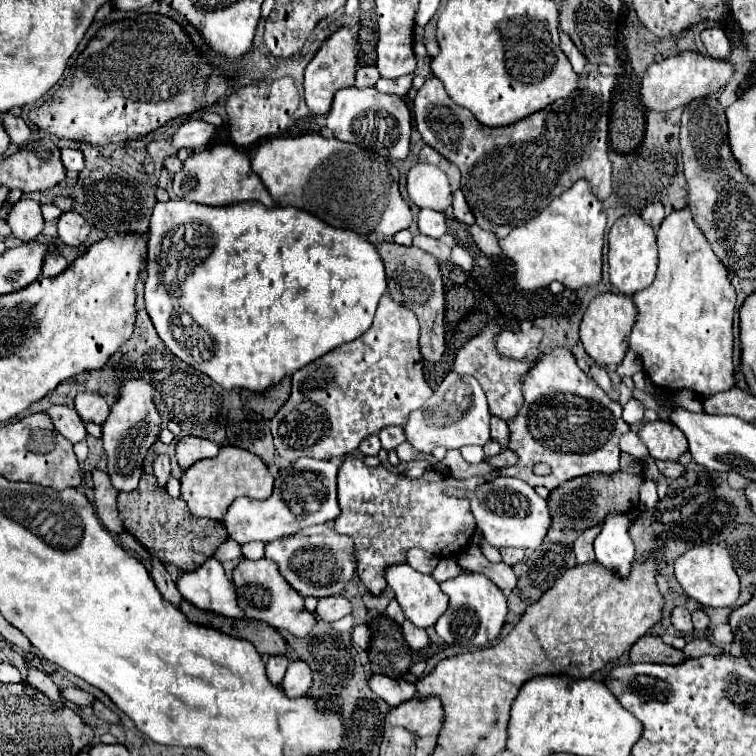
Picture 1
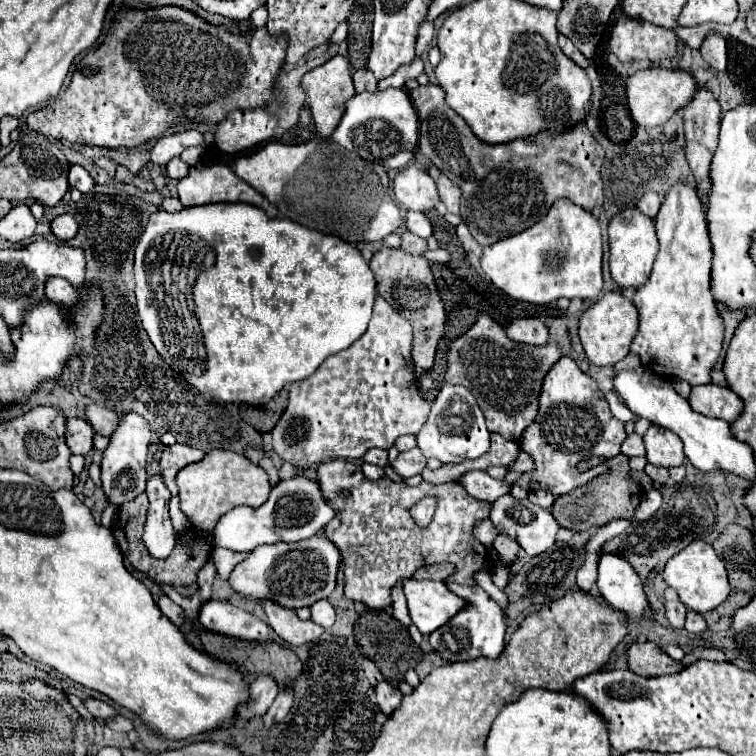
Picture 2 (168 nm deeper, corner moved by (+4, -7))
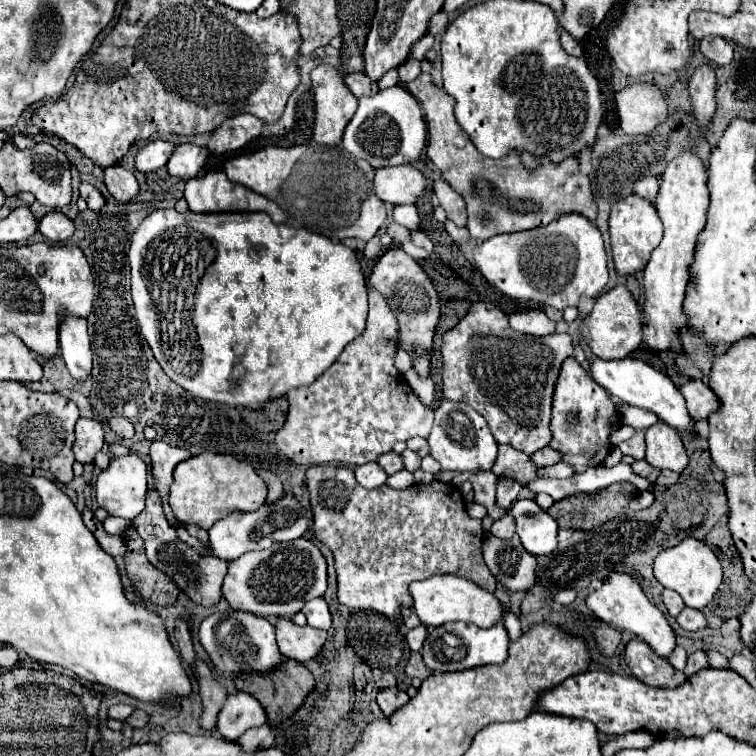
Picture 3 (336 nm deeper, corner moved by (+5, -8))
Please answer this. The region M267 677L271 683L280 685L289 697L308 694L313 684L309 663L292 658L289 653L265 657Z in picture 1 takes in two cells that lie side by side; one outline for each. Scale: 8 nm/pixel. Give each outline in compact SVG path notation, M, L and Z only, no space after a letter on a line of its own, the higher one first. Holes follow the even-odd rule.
M289 653L265 657L267 677L271 683L280 685L290 665L291 658Z
M291 658L285 677L280 687L289 697L297 697L308 694L313 684L313 673L309 663L301 659Z

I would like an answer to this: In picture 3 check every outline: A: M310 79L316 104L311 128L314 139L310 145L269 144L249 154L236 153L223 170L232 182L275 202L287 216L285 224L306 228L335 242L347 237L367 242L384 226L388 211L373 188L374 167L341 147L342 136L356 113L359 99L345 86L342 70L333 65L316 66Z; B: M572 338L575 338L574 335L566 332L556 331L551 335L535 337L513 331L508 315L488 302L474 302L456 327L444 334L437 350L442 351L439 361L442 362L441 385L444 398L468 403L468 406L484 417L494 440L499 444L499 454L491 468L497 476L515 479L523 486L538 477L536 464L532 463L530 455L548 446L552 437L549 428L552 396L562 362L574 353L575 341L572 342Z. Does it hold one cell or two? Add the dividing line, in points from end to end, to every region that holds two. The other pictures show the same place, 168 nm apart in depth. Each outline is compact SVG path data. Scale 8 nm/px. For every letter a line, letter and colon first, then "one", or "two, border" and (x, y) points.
A: two, border (311, 142), (322, 145), (340, 144)
B: two, border (499, 444), (510, 444), (529, 456)

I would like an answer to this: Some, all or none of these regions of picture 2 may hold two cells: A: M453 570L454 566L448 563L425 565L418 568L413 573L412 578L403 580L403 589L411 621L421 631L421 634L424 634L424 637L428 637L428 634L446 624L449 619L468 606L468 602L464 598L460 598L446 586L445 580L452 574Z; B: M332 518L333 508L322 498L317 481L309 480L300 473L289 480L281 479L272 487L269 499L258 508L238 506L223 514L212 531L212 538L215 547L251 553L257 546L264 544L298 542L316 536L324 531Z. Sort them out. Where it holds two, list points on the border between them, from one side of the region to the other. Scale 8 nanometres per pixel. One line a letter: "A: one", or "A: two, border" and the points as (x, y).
A: two, border (411, 578), (432, 578), (444, 581)
B: one

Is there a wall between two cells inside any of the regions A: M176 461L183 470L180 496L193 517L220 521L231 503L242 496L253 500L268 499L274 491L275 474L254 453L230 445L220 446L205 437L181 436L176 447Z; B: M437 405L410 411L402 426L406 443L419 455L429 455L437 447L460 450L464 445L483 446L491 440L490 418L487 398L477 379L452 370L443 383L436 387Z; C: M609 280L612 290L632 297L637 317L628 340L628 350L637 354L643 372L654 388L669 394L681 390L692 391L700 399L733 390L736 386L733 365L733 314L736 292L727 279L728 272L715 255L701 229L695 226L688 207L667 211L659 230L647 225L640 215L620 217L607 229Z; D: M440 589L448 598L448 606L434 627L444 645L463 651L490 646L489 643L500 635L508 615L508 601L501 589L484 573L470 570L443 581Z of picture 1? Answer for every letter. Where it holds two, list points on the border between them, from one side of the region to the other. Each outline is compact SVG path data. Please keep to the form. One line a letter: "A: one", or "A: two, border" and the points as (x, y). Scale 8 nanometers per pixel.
A: two, border (221, 446), (214, 456), (200, 458), (184, 472)
B: one
C: two, border (656, 230), (657, 266), (654, 278), (648, 286), (638, 290), (631, 296)
D: one

